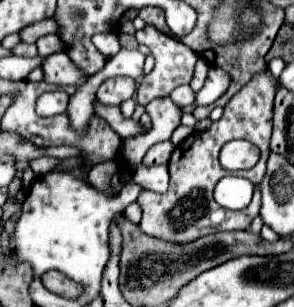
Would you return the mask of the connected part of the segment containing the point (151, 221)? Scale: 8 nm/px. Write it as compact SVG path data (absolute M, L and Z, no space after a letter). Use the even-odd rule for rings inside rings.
M268 70L254 74L254 78L234 94L234 98L226 104L224 114L218 122L214 122L204 132L194 132L182 144L178 144L168 162L170 170L170 188L164 194L142 190L138 196L138 206L142 208L140 230L148 236L158 236L172 242L190 242L202 234L220 232L220 230L246 230L250 222L260 212L260 182L266 174L266 158L270 156L268 142L272 134L272 106L276 94L276 78L270 76ZM230 140L248 140L256 144L262 152L260 162L252 170L238 170L236 176L248 178L254 184L254 198L244 210L224 210L212 198L214 186L220 178L224 178L224 168L218 162L220 148Z

